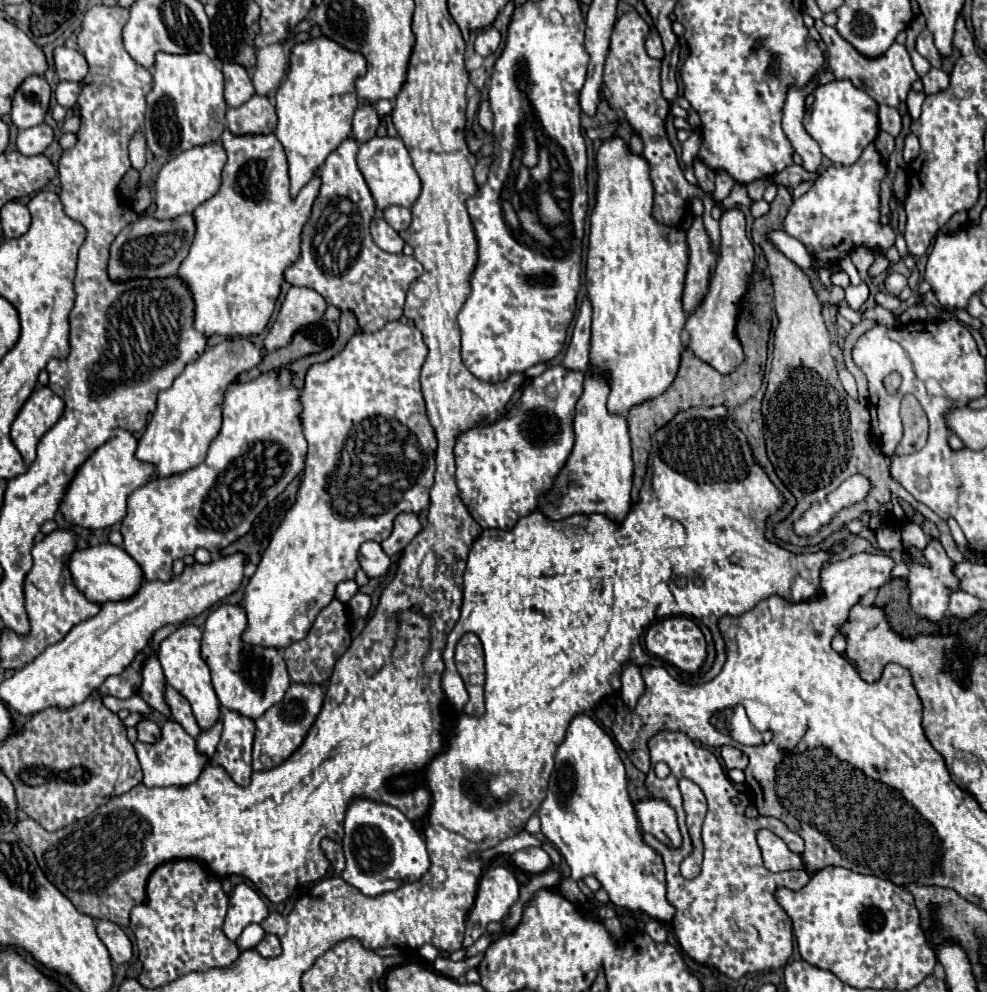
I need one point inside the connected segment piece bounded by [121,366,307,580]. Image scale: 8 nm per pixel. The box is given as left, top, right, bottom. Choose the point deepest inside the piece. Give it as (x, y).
(260, 450)

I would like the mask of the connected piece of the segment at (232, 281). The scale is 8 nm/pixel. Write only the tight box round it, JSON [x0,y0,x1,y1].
[177,130,319,336]

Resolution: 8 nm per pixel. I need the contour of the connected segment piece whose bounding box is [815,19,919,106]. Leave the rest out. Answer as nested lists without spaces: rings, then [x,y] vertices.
[[[821,19],[815,21],[815,28],[821,34],[827,48],[829,48],[829,66],[831,66],[831,70],[835,74],[835,80],[851,80],[855,84],[855,88],[865,90],[879,104],[899,106],[907,98],[907,92],[911,90],[911,84],[919,76],[913,70],[911,56],[909,56],[909,52],[907,52],[907,48],[903,44],[893,42],[891,48],[887,52],[883,52],[881,56],[867,58],[861,52],[857,52],[853,44],[843,40],[843,36],[839,36],[839,32],[835,28],[825,26]]]

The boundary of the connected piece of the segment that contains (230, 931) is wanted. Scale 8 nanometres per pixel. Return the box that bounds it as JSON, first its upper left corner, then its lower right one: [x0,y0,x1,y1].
[223,882,269,940]

